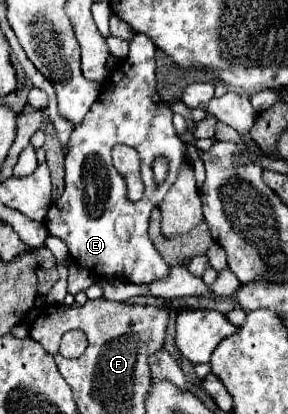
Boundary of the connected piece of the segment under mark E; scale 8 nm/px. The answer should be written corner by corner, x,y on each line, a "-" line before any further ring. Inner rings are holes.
136,34
130,40
128,58
118,62
110,78
102,82
98,100
70,134
66,144
66,188
60,200
50,206
44,220
48,234
66,242
74,262
90,268
94,276
146,286
164,280
170,272
170,266
148,236
148,220
150,212
176,182
180,164
186,160
186,144
172,126
172,112
156,92
154,52
152,40
146,34
-
116,144
132,146
140,154
144,196
138,202
126,198
126,184
112,166
110,150
-
156,156
166,156
170,160
170,174
162,186
154,184
152,160

